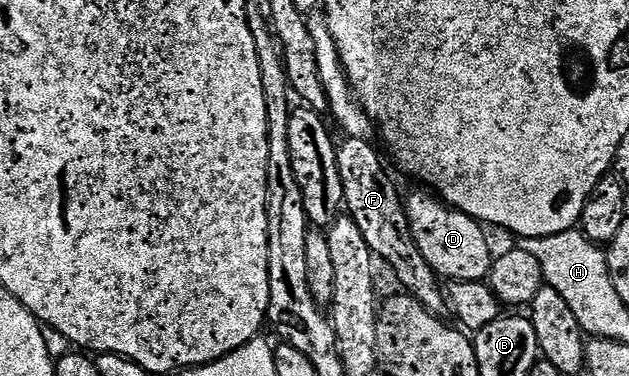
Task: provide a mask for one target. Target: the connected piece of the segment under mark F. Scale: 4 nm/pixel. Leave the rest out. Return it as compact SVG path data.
M347 136L344 143L340 143L337 148L337 163L342 179L344 205L347 214L356 221L360 231L364 235L364 241L367 241L371 252L382 262L386 261L394 271L401 287L407 294L420 301L425 307L431 309L445 308L447 301L445 290L443 289L439 276L425 260L424 255L420 252L419 246L416 245L412 237L411 225L407 219L406 209L402 193L399 193L395 183L384 169L384 165L377 153L372 147L374 146L369 140L362 138L352 138Z

